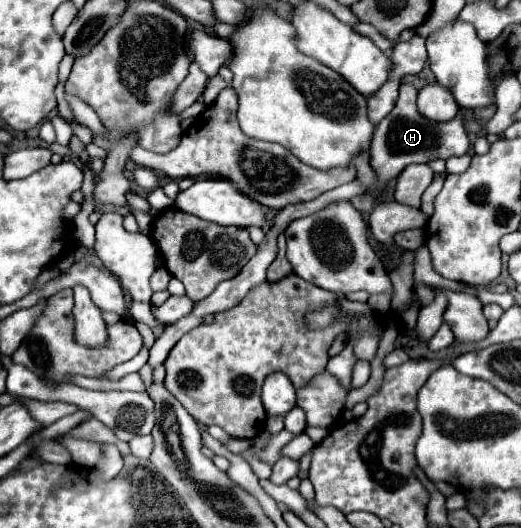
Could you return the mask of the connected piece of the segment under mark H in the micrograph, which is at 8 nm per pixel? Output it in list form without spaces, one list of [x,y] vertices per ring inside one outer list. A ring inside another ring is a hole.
[[[400,84],[400,96],[396,106],[392,108],[392,112],[376,126],[374,132],[374,140],[372,140],[372,168],[378,174],[380,182],[388,182],[392,178],[396,178],[408,164],[414,162],[430,162],[436,158],[452,158],[452,156],[462,156],[470,150],[470,140],[464,128],[464,120],[466,116],[472,112],[472,116],[480,122],[488,122],[494,114],[494,104],[492,106],[484,106],[482,110],[462,110],[456,118],[452,118],[452,122],[428,122],[428,118],[424,118],[418,108],[416,108],[416,88],[408,86],[408,84]]]

